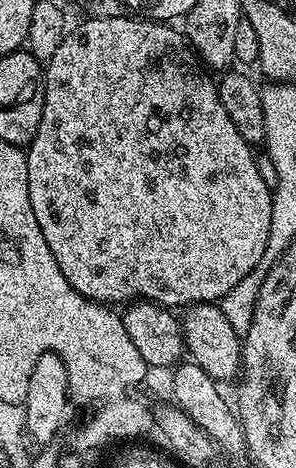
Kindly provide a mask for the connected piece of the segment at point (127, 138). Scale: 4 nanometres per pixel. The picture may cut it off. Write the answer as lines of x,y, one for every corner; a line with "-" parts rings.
143,16
85,17
83,21
69,29
62,44
58,44
58,52
54,52
54,56
44,66
42,120
38,124
38,132
34,132
34,140
26,148
30,208
34,208
34,220
38,220
42,236
46,236
46,248
50,248
54,260
58,260
58,268
62,268
62,276
66,276
70,288
91,302
128,304
140,299
165,308
187,308
200,302
219,303
255,266
264,262
272,219
269,179
268,182
264,179
252,155
253,147
242,138
233,120
230,120
229,113
223,108
217,83
211,78
213,75
205,69
196,51
188,45
187,37
177,27
177,31
172,27
175,25

